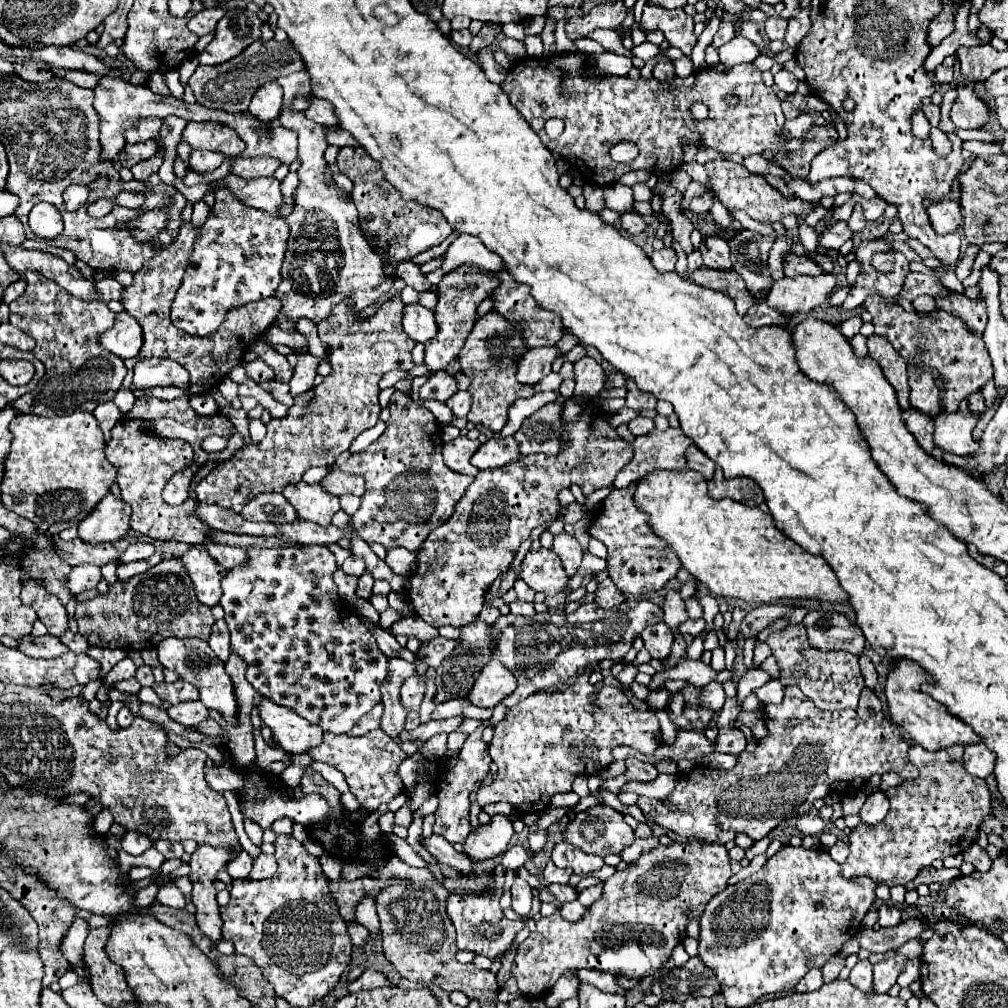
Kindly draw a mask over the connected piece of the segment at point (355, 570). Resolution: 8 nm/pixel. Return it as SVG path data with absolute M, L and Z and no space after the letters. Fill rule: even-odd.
M350 555L344 563L342 563L342 571L344 573L350 573L350 575L362 575L362 569L366 569L366 565L364 565L364 561L362 559L358 559L358 557L354 557L354 555Z

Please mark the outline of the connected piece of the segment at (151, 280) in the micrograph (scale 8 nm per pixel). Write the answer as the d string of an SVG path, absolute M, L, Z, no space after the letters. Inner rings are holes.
M184 223L174 243L162 249L154 259L150 259L150 263L144 263L142 269L134 273L134 283L126 287L126 295L122 295L120 301L124 303L124 309L138 319L144 331L144 345L138 359L146 357L172 359L190 373L192 385L196 383L204 385L204 387L192 387L192 393L208 393L212 389L210 385L216 385L222 377L226 377L232 371L232 367L236 367L242 361L244 349L248 349L250 343L258 339L258 335L266 333L266 329L274 323L276 315L280 313L282 303L278 301L278 297L268 297L264 301L248 303L242 309L234 309L230 311L226 323L210 337L192 337L176 329L170 323L170 303L176 295L176 289L182 283L184 269L188 265L188 255L190 251L194 251L194 239L196 231L192 229L190 223Z

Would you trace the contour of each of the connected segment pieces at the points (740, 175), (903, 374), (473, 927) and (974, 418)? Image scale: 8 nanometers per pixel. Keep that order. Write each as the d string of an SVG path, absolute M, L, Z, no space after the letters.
M718 159L718 161L706 163L706 169L708 169L708 175L710 175L708 185L714 191L714 195L720 199L720 203L724 207L728 207L730 211L744 211L760 223L768 225L768 223L782 221L782 217L786 217L786 215L810 215L814 211L814 203L804 201L800 197L792 197L792 199L784 197L762 175L748 173L748 169L742 163Z
M880 335L868 337L868 351L870 351L870 357L878 361L878 365L882 367L884 377L896 389L902 411L908 411L910 409L910 401L908 401L910 387L908 387L908 369L906 369L908 365L904 363L904 357Z
M500 863L494 865L494 869L490 871L490 887L486 891L480 893L456 893L452 891L450 897L446 899L448 903L448 917L456 927L458 933L458 949L466 949L472 951L476 955L484 955L484 957L496 957L500 953L504 953L510 945L514 935L524 927L522 921L510 921L504 917L504 911L498 903L498 899L502 897L502 889L504 887L504 867Z
M970 409L940 413L934 417L934 421L934 443L938 447L962 457L970 457L980 449L980 441L972 437L972 431L980 421L980 413L974 413Z

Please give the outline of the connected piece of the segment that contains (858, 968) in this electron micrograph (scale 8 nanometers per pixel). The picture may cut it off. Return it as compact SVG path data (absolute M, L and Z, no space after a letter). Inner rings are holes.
M860 959L852 967L852 973L850 973L848 981L862 991L870 991L872 989L872 963L868 959Z

